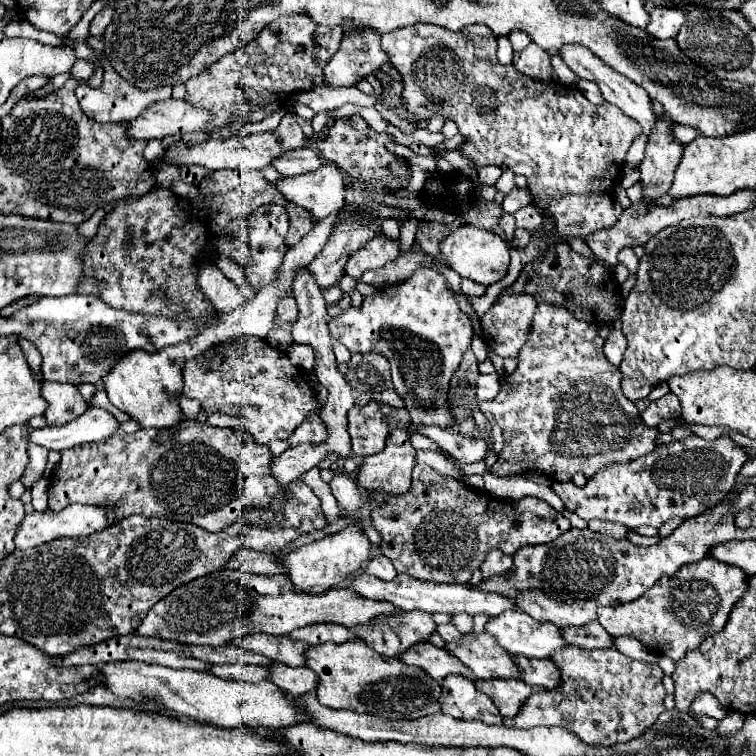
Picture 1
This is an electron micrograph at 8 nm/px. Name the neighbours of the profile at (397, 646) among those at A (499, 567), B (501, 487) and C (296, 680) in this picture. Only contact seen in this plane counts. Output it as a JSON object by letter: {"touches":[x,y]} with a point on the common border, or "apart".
{"A":"apart","B":"apart","C":"apart"}

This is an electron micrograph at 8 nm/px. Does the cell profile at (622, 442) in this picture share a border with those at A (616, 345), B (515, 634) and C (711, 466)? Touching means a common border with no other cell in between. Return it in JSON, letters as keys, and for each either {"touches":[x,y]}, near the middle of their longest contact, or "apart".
{"A":{"touches":[606,357]},"B":"apart","C":{"touches":[624,461]}}

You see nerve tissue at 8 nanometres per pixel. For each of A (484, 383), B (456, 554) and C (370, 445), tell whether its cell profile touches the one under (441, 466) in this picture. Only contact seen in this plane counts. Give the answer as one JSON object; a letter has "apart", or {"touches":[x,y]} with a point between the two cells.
{"A":"apart","B":{"touches":[439,472]},"C":"apart"}

